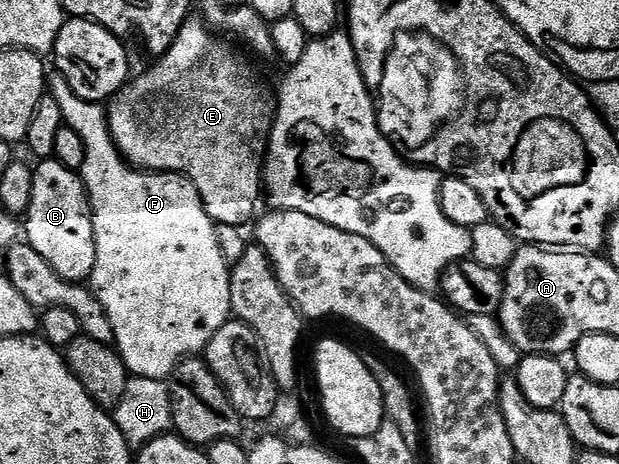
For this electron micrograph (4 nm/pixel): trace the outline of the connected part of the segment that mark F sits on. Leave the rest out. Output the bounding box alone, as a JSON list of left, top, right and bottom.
[46,69,232,380]

